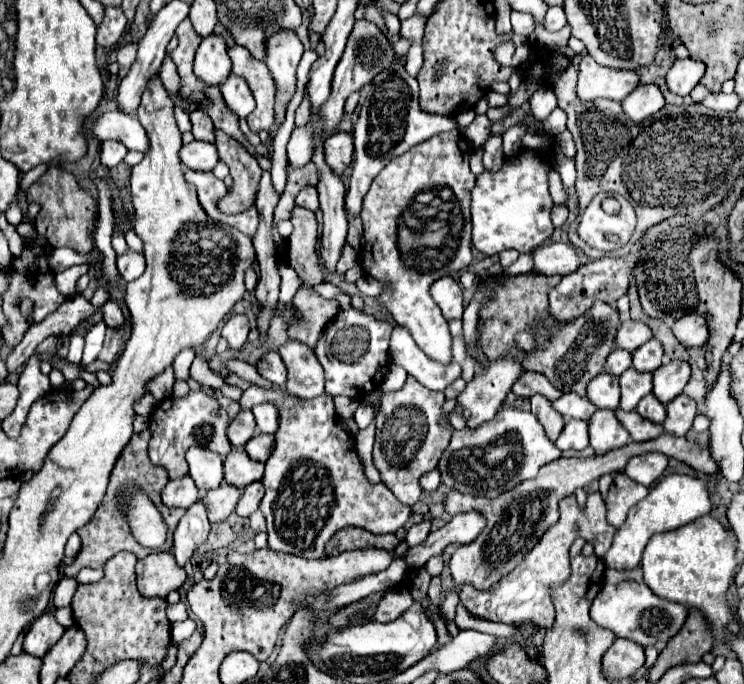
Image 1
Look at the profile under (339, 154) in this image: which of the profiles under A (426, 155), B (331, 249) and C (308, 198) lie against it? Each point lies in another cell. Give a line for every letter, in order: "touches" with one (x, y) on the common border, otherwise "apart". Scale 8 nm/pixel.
A: apart
B: touches (327, 164)
C: apart

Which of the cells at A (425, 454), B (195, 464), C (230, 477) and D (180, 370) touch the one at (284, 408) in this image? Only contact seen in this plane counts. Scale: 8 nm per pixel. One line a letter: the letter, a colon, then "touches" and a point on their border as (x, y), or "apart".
A: touches (395, 495)
B: apart
C: touches (263, 472)
D: apart

